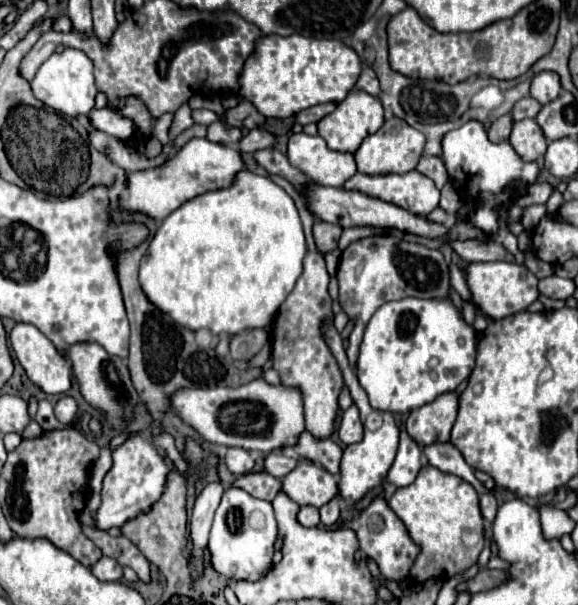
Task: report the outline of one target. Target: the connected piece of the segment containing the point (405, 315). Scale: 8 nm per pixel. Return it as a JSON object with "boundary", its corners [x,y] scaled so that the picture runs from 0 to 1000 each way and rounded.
{"boundary":[[[697,493],[663,502],[635,532],[625,585],[618,595],[618,625],[631,641],[638,664],[652,678],[673,678],[683,684],[701,684],[732,668],[753,661],[770,648],[794,641],[822,608],[825,588],[825,552],[811,539],[798,512],[780,499],[780,493]]]}

